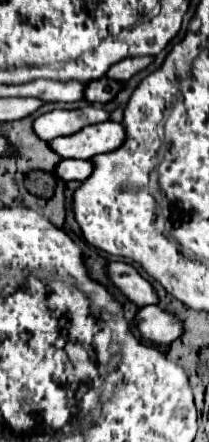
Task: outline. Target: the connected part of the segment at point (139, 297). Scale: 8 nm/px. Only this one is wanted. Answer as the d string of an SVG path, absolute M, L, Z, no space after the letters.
M109 261L105 265L105 275L129 301L141 307L157 303L157 295L153 287L149 285L147 279L139 275L139 271L133 265L123 263L123 261Z

